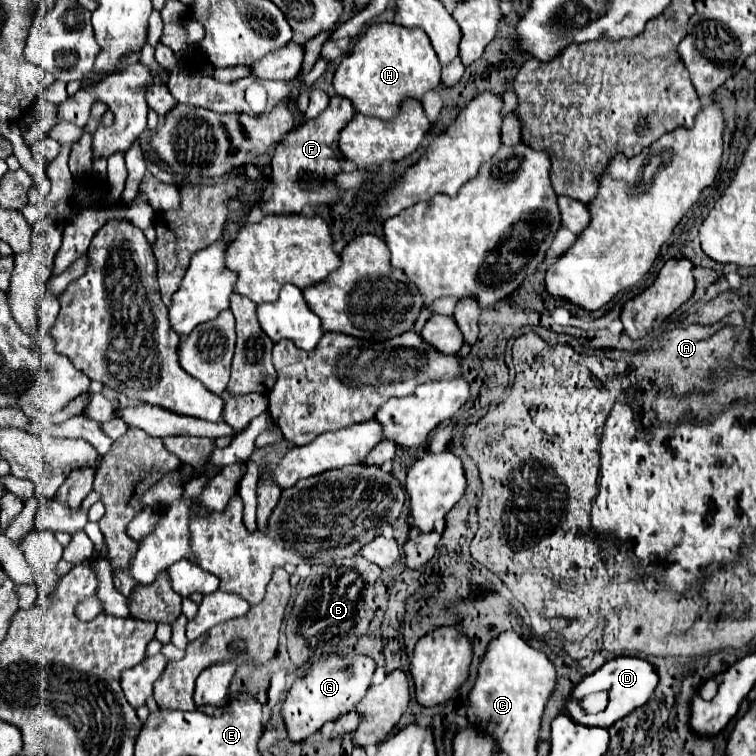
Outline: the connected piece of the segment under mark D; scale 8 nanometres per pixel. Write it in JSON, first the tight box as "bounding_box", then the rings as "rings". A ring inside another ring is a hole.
{"bounding_box":[568,657,658,727],"rings":[[[616,657],[612,661],[608,661],[606,665],[602,665],[598,671],[594,671],[592,675],[586,675],[586,679],[582,679],[574,691],[572,691],[572,699],[568,703],[568,715],[582,723],[582,725],[594,725],[594,727],[610,727],[612,723],[616,723],[618,719],[626,717],[628,713],[632,713],[634,709],[642,707],[648,703],[648,699],[654,695],[658,685],[658,671],[654,665],[650,665],[644,659],[638,657]],[[606,691],[608,693],[608,705],[604,711],[598,713],[586,713],[580,707],[580,699],[584,699],[590,693],[600,693]]]}

